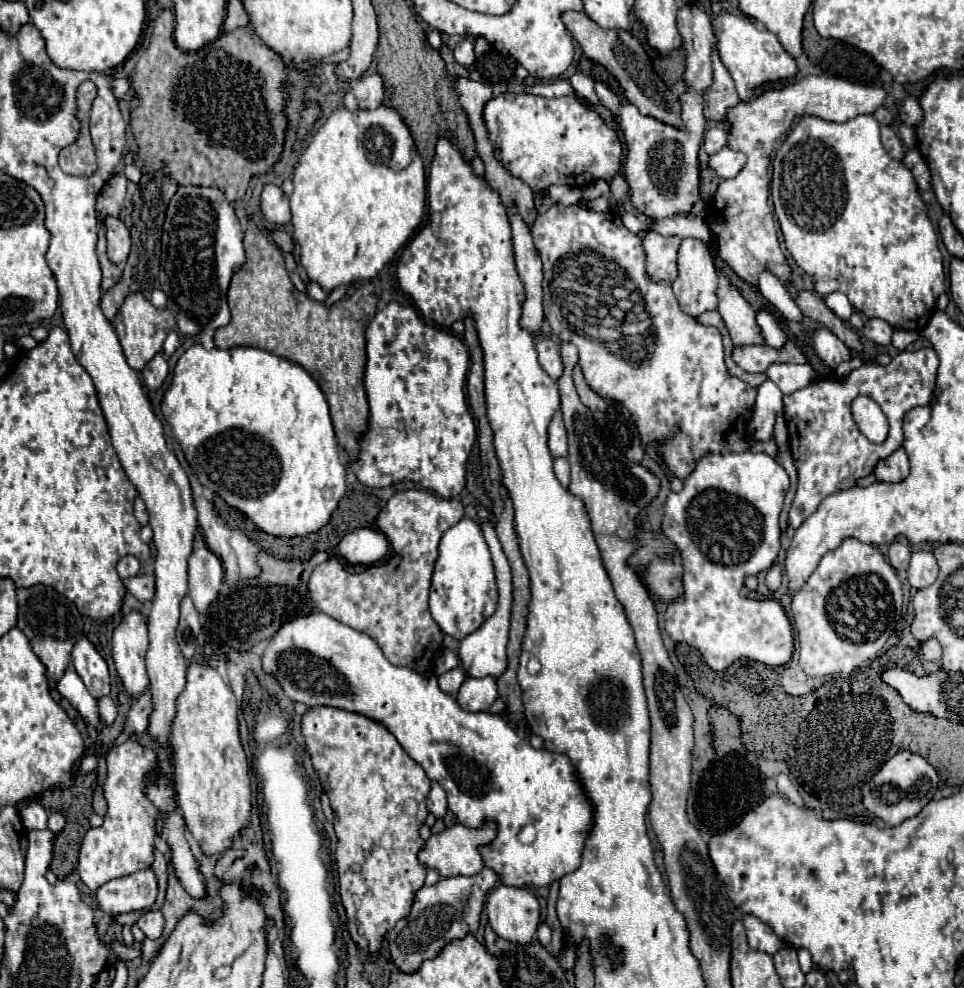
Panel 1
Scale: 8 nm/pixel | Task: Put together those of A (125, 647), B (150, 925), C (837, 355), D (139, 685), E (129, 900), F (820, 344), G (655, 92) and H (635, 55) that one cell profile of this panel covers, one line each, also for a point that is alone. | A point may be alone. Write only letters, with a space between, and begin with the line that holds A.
A D
B
C F
E
G H

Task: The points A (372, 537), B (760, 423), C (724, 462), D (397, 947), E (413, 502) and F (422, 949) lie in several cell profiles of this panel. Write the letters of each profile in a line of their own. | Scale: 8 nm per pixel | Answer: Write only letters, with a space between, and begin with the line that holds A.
A
B
C
D F
E

